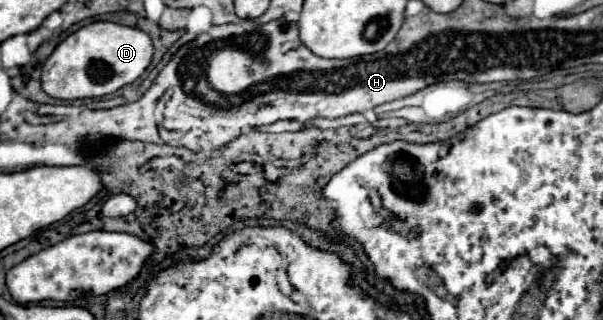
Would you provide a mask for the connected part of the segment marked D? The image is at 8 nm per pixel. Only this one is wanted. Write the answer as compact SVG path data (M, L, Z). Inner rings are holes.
M94 21L68 35L42 67L42 89L62 101L104 97L134 83L150 65L154 45L148 33L112 21Z

